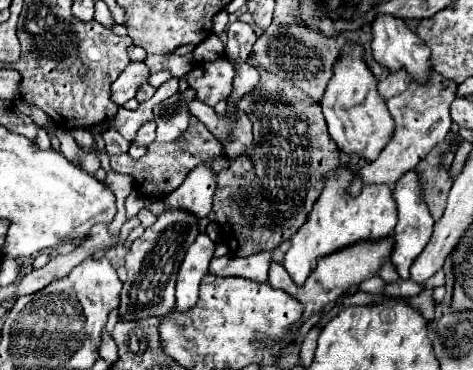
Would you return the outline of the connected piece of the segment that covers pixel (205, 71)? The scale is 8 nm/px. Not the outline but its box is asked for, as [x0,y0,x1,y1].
[186,56,234,106]

